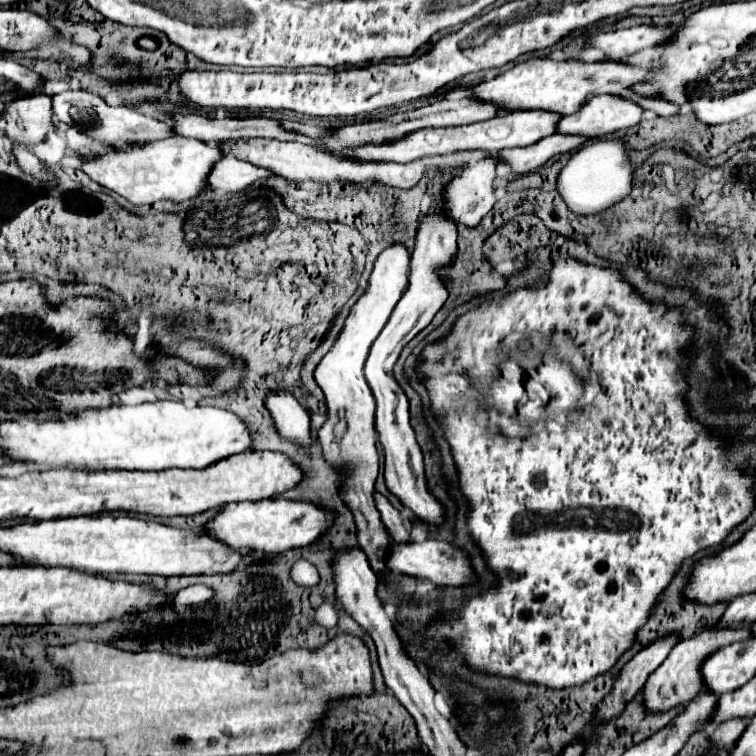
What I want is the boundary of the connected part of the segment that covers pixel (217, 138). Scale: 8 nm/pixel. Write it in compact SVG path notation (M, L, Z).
M173 113L173 127L175 127L175 133L181 137L191 137L191 139L199 139L205 143L217 143L217 145L235 141L235 139L265 137L265 139L279 139L279 141L299 141L299 143L305 143L311 147L321 147L321 143L315 143L315 141L307 139L305 135L295 135L295 131L285 131L279 121L261 117L261 115L239 119L239 117L203 117L199 113Z

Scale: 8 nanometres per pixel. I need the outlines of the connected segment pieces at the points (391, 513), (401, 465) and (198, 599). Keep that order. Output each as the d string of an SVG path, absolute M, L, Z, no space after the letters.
M373 493L373 499L375 499L375 507L377 511L381 513L381 521L383 525L387 527L387 531L391 533L391 539L395 541L411 541L411 521L407 517L403 517L391 503L385 495L381 493Z
M453 171L437 175L429 181L427 189L427 203L429 209L425 211L425 217L421 219L415 251L411 255L411 275L409 275L409 287L401 295L399 303L395 305L387 325L379 333L379 337L373 341L367 363L365 363L365 379L373 391L377 411L375 411L375 431L379 435L379 443L383 445L385 453L385 481L393 495L401 499L403 505L407 505L415 517L427 521L427 523L441 523L443 521L443 507L437 503L437 499L427 491L425 473L423 473L423 455L415 441L415 433L409 425L409 403L401 387L397 385L393 377L395 361L401 353L401 349L421 331L425 329L435 313L443 307L443 303L449 297L445 279L439 275L441 267L449 267L451 261L457 255L457 227L453 221L441 215L441 193L443 187L455 177Z
M193 585L193 587L187 587L183 591L179 591L173 599L173 605L175 609L181 613L185 611L185 607L189 605L205 605L209 601L209 597L213 595L213 591L209 587L203 587L203 585Z

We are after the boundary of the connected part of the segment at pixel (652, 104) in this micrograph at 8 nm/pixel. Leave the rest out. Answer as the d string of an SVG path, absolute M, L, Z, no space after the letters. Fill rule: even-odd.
M529 59L525 63L519 63L513 69L507 69L493 81L481 81L475 83L469 91L471 97L495 105L505 111L555 111L561 117L573 115L587 103L587 99L593 99L595 95L623 95L629 99L635 99L639 107L645 111L655 113L657 117L671 117L679 111L677 105L667 103L663 99L647 99L637 93L633 93L629 87L637 81L645 81L647 71L633 69L623 63L615 61L597 61L597 63L583 63L583 61L553 61L553 59Z

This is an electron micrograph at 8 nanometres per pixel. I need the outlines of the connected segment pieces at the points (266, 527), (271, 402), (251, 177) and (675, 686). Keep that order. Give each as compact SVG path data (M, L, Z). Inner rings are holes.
M263 499L263 501L243 501L231 503L221 509L215 519L205 523L205 533L213 539L221 539L233 551L245 553L281 553L293 547L305 547L313 543L329 525L333 513L315 507L305 501L289 501L289 499Z
M267 391L267 411L271 411L271 417L275 419L275 427L279 429L279 435L285 441L295 443L297 447L311 447L311 413L309 409L291 393L291 391Z
M223 157L215 169L211 171L211 177L207 179L207 185L211 189L221 189L229 193L239 193L253 183L261 179L271 179L275 177L273 171L267 171L265 167L255 167L253 163L235 159L235 157Z
M743 625L743 627L737 627L737 629L729 629L729 627L709 627L701 633L697 633L695 637L691 639L683 639L679 641L671 653L667 655L667 659L657 667L655 673L649 675L645 687L643 687L643 693L645 693L645 707L649 711L667 711L675 705L685 705L689 703L701 689L703 689L703 675L701 675L701 665L703 661L707 659L707 655L715 653L717 649L725 647L725 645L731 645L731 643L737 643L737 641L747 641L753 637L753 631L751 631L751 625Z

